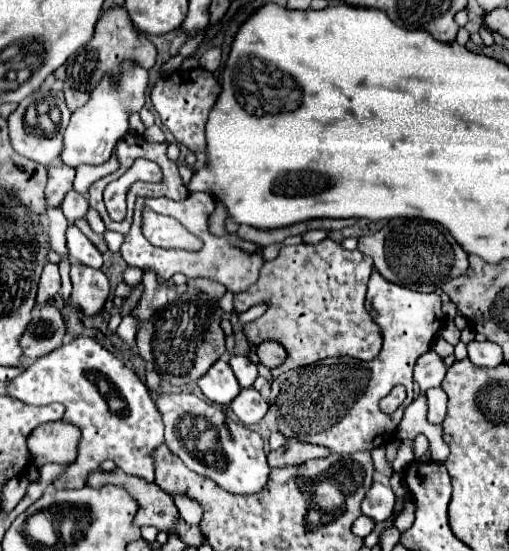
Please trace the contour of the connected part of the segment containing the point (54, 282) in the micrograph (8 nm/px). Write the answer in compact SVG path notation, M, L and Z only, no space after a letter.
M47 263L41 279L39 279L39 291L37 291L37 303L43 305L47 299L51 299L55 293L61 289L61 277L59 277L59 267L55 263Z

